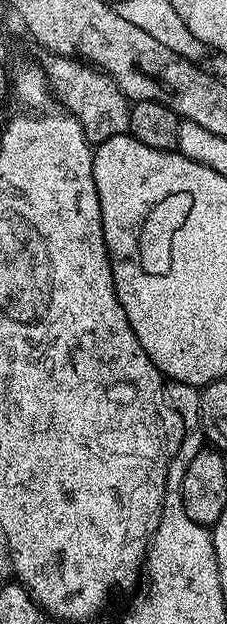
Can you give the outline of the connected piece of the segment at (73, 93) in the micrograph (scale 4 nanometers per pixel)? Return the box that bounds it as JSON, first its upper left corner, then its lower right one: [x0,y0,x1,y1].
[44,55,131,143]

